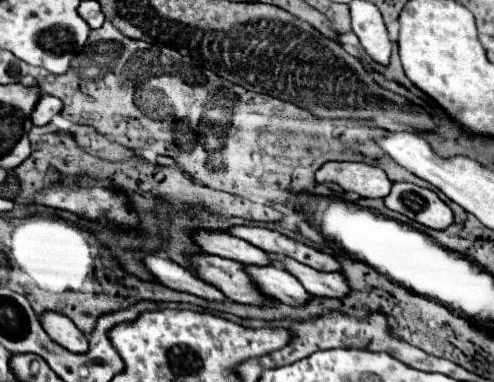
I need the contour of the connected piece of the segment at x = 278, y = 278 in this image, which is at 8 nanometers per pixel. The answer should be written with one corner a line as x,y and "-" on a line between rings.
243,265
243,267
251,277
251,281
257,285
257,289
265,291
267,297
275,297
287,305
301,305
311,297
291,273
287,273
277,265
265,265
265,267

